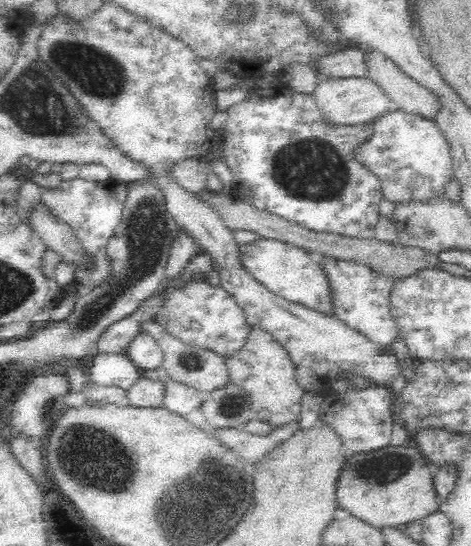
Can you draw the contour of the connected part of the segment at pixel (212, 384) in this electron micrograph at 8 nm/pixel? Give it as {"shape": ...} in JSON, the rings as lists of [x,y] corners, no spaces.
{"shape":[[[139,320],[137,330],[139,330],[139,334],[145,333],[154,337],[157,344],[161,346],[165,357],[162,366],[175,381],[181,381],[190,385],[206,395],[212,391],[224,388],[231,383],[226,359],[216,352],[190,347],[181,341],[175,340],[175,337],[167,334],[165,329],[153,320]]]}

